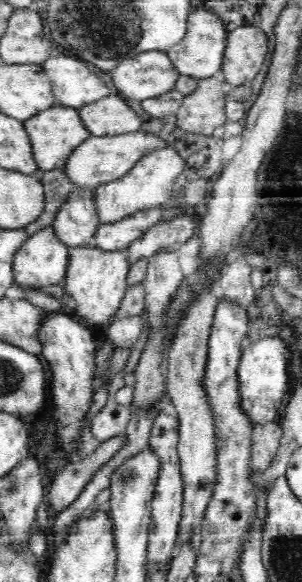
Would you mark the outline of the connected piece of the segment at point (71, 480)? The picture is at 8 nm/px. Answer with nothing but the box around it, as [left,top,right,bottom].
[48,433,126,516]

